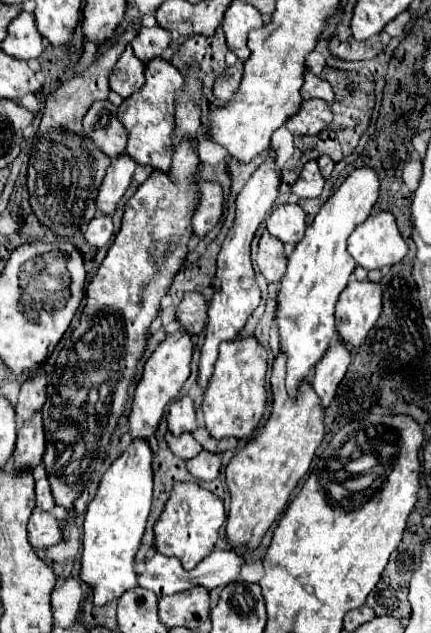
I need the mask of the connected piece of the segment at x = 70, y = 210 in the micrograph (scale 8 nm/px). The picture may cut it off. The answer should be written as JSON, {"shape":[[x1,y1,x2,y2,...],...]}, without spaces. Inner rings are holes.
{"shape":[[135,21,133,25,129,25,125,29,125,33,115,41,115,45,111,45,109,51,105,51,101,57,97,57,87,71,83,71,81,75,63,83,53,95,47,97,45,113,43,113,39,131,33,139,33,149,31,149,29,169,27,169,27,189,29,189,29,205,35,213,35,217,59,237,71,237,75,231,83,231,97,213,95,193,99,191,99,181,103,179,103,173,105,173,107,165,111,163,111,159,103,157,103,153,99,153,99,149,95,149,95,145,91,145,91,141,87,141,87,135,83,133,83,127,81,127,81,119,83,119,83,113,87,113,87,109,95,101,107,99,107,95,109,95,109,75,111,75,119,55,123,53,125,45,135,37,139,27,141,27,141,21]]}

